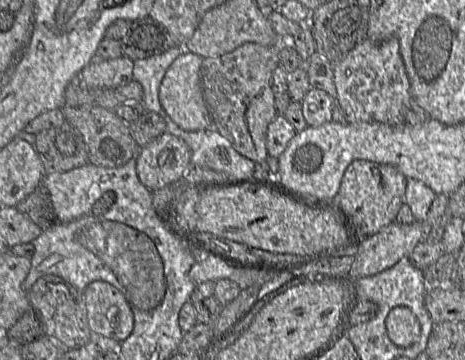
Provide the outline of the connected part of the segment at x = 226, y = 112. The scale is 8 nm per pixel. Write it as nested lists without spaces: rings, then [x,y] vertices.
[[[244,43],[232,52],[203,58],[200,80],[203,97],[212,119],[212,127],[226,138],[242,156],[260,163],[269,171],[266,134],[268,125],[278,115],[275,94],[271,88],[272,74],[279,66],[279,47]]]

